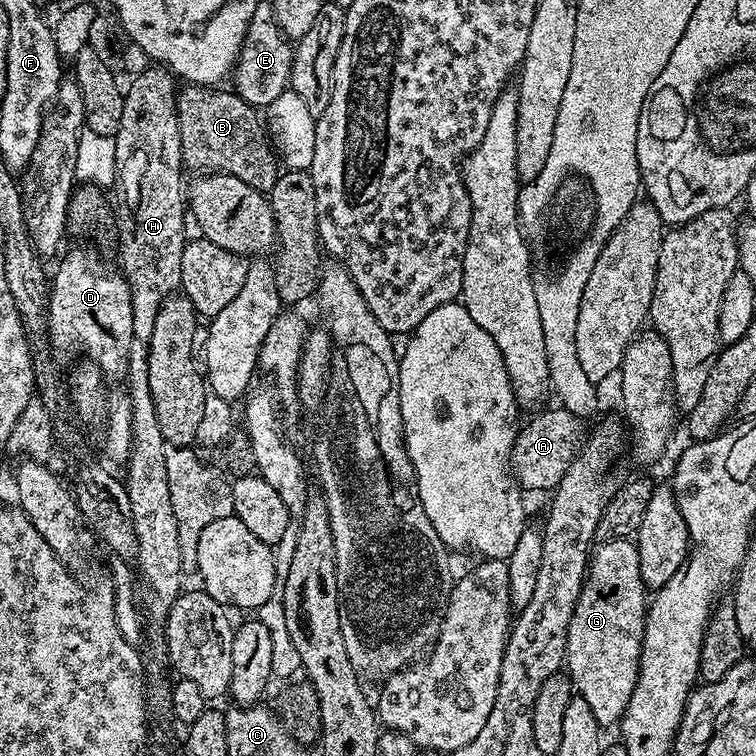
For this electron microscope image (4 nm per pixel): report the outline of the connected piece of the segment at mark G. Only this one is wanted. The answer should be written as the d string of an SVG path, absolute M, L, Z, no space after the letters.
M628 538L597 543L590 571L584 577L580 597L570 618L564 654L572 687L582 698L586 698L586 702L590 702L590 710L594 710L594 718L598 718L601 729L608 730L611 724L612 727L619 725L630 702L630 694L634 694L640 673L640 655L644 649L644 617L648 614L649 603L650 592L642 582L635 543Z

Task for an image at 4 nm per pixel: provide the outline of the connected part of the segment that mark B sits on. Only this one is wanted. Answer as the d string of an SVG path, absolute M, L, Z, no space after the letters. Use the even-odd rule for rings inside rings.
M185 83L176 93L176 106L180 116L181 154L183 163L190 169L200 168L205 173L225 172L227 176L242 178L246 186L254 186L259 192L271 193L274 182L280 177L282 168L268 139L262 116L252 105L247 104L235 91L220 92L216 86L201 86Z

